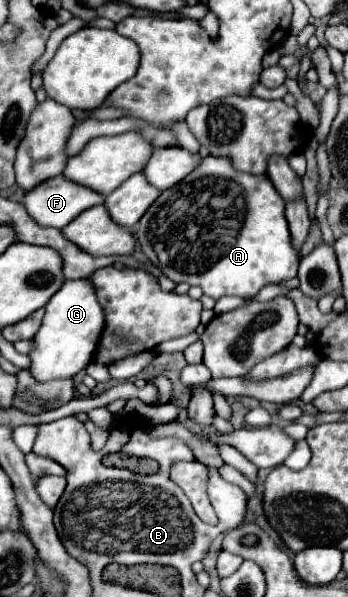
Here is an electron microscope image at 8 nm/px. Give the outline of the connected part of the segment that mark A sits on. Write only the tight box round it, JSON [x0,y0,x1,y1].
[136,157,300,299]

